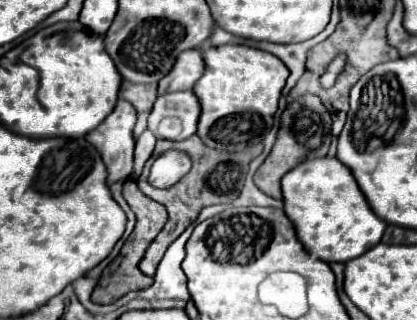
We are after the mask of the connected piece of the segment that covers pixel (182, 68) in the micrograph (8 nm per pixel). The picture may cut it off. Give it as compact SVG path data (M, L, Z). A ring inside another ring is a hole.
M186 50L178 56L174 68L158 82L158 96L170 94L170 92L184 92L192 90L194 82L202 76L204 60L202 52L198 50Z

